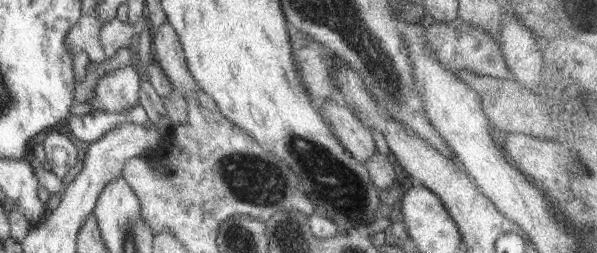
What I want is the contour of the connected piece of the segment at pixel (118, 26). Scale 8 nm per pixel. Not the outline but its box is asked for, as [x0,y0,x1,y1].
[99,16,147,59]

